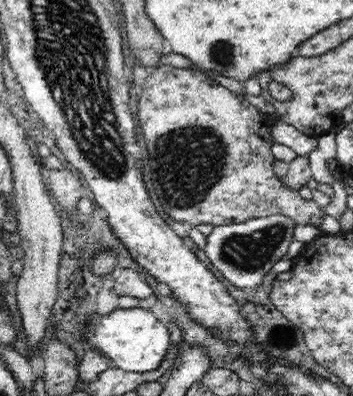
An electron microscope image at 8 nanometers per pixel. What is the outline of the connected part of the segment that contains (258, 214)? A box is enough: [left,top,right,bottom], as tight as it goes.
[137,64,325,227]

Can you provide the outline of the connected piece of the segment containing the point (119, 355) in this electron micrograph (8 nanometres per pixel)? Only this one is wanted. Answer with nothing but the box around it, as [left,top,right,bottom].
[88,307,170,373]

